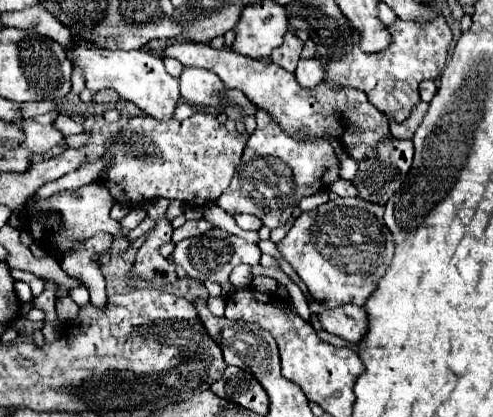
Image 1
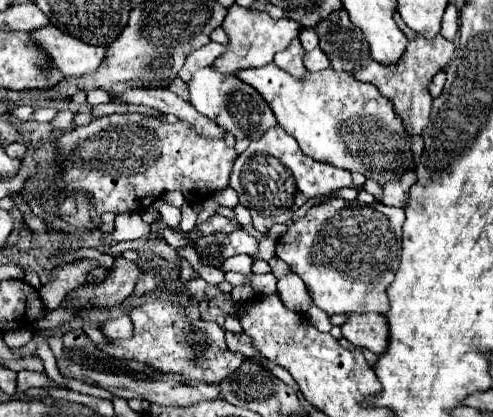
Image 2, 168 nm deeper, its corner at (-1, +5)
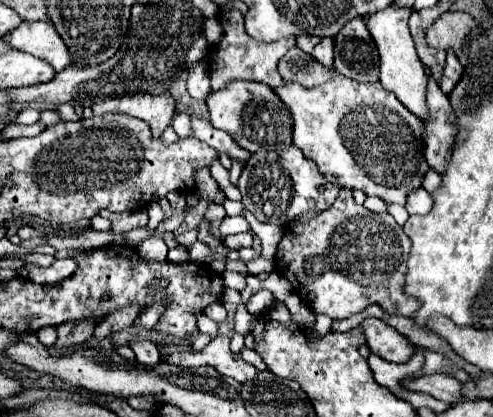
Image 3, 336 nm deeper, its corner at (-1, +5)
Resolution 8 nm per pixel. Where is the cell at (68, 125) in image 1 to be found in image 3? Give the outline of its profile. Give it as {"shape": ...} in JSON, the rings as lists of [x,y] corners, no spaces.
{"shape":[[[26,108],[26,110],[22,110],[22,112],[16,114],[14,122],[16,122],[16,124],[34,124],[34,122],[38,122],[38,118],[40,118],[40,112],[38,112],[38,110]]]}

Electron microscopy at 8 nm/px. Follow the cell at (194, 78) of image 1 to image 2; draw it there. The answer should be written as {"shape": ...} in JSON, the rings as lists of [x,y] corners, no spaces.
{"shape":[[[212,66],[198,68],[192,74],[192,80],[188,82],[190,90],[190,104],[204,114],[210,120],[216,120],[220,126],[224,126],[230,132],[240,132],[240,138],[250,138],[256,140],[264,132],[264,128],[270,128],[276,124],[276,118],[264,98],[246,82],[238,80],[234,74],[220,74]]]}

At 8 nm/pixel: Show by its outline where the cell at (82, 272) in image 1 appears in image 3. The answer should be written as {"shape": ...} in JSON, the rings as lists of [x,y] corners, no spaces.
{"shape":[[[132,340],[130,348],[134,350],[138,362],[144,368],[154,368],[156,364],[160,364],[160,352],[158,352],[158,348],[154,344],[150,344],[148,340]]]}

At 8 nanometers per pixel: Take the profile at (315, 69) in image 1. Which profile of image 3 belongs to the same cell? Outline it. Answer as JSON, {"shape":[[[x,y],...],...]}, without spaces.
{"shape":[[[322,38],[322,42],[314,48],[312,56],[324,66],[332,66],[332,62],[334,62],[334,38]]]}

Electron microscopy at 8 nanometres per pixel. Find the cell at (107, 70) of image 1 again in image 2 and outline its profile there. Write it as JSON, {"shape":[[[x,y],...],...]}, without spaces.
{"shape":[[[52,24],[48,28],[40,28],[40,32],[32,32],[32,38],[48,52],[48,56],[52,56],[54,64],[60,68],[60,72],[66,78],[94,74],[104,62],[104,56],[108,50],[106,46],[86,44],[58,30]]]}

